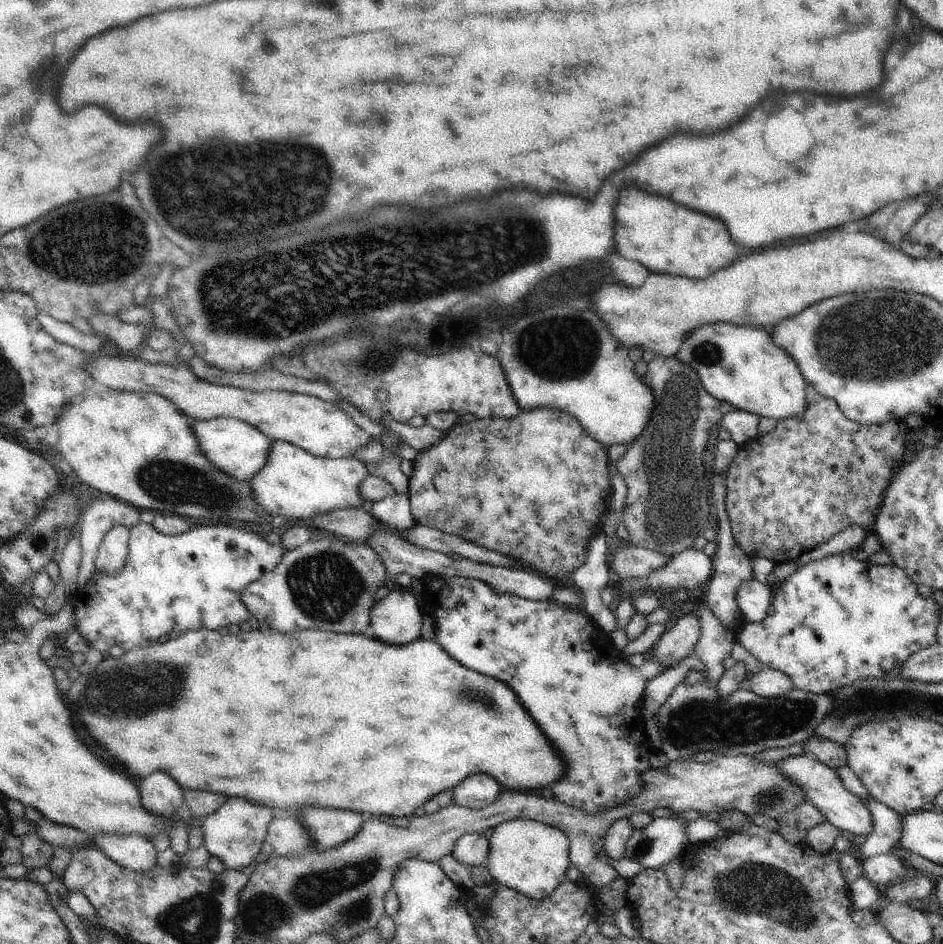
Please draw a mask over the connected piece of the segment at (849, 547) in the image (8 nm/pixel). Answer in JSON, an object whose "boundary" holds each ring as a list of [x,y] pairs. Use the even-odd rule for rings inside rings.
{"boundary":[[[852,524],[845,530],[830,538],[828,542],[816,546],[812,550],[804,552],[795,562],[797,570],[802,568],[809,561],[817,561],[844,552],[851,552],[860,547],[866,540],[866,532],[858,524]]]}

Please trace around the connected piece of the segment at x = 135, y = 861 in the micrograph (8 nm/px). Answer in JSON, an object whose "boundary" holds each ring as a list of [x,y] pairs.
{"boundary":[[[110,834],[94,837],[94,846],[110,860],[132,871],[144,872],[157,863],[158,851],[150,839],[136,834]]]}

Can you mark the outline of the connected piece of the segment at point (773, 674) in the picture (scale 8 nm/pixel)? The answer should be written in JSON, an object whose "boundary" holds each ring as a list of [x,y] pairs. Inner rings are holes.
{"boundary":[[[770,667],[754,673],[746,682],[746,686],[750,691],[764,698],[778,698],[793,689],[790,676]]]}

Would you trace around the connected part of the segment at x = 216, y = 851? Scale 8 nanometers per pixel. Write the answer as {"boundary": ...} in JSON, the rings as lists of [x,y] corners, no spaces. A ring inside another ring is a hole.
{"boundary":[[[228,798],[226,804],[207,816],[202,821],[203,845],[212,856],[219,858],[225,868],[234,870],[245,870],[264,844],[267,828],[276,813],[282,814],[280,810],[270,810],[268,806],[254,806],[248,800],[242,798]]]}

